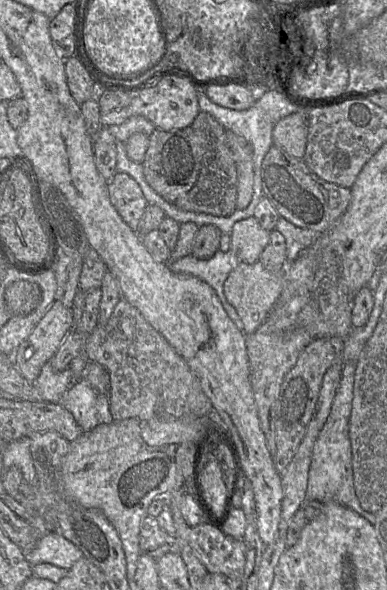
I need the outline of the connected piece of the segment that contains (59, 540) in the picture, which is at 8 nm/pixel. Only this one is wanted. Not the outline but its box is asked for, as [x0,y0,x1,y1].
[25,532,83,570]

